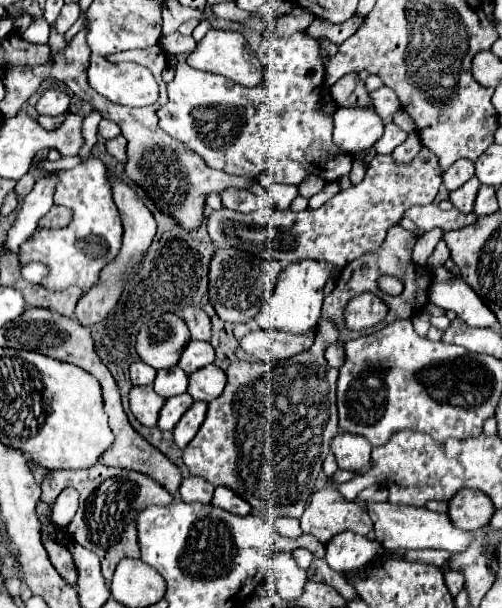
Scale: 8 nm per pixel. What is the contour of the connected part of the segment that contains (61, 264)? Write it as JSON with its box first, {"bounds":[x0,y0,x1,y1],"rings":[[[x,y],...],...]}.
{"bounds":[19,157,123,291],"rings":[[[89,157],[71,171],[59,171],[55,187],[55,205],[69,207],[73,219],[63,229],[39,229],[21,245],[19,263],[43,263],[49,269],[49,275],[41,281],[49,291],[65,291],[71,285],[89,289],[99,283],[99,271],[115,259],[121,247],[123,225],[119,211],[111,197],[111,187],[107,181],[107,167],[101,159]]]}

